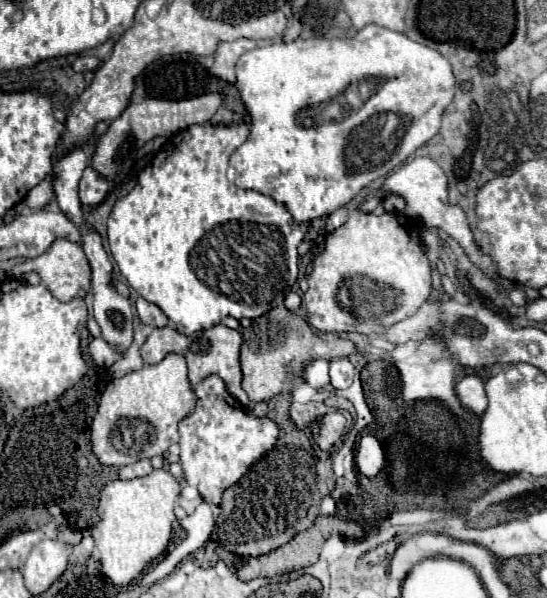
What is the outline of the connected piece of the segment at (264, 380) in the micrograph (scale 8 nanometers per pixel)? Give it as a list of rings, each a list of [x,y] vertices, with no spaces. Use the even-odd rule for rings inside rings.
[[[285,307],[271,309],[269,313],[261,315],[253,321],[249,329],[243,331],[243,345],[241,345],[242,388],[247,393],[251,403],[267,401],[285,389],[293,391],[297,379],[301,381],[301,367],[307,359],[341,359],[355,351],[355,345],[349,339],[323,339],[311,331],[303,317],[287,311]]]

